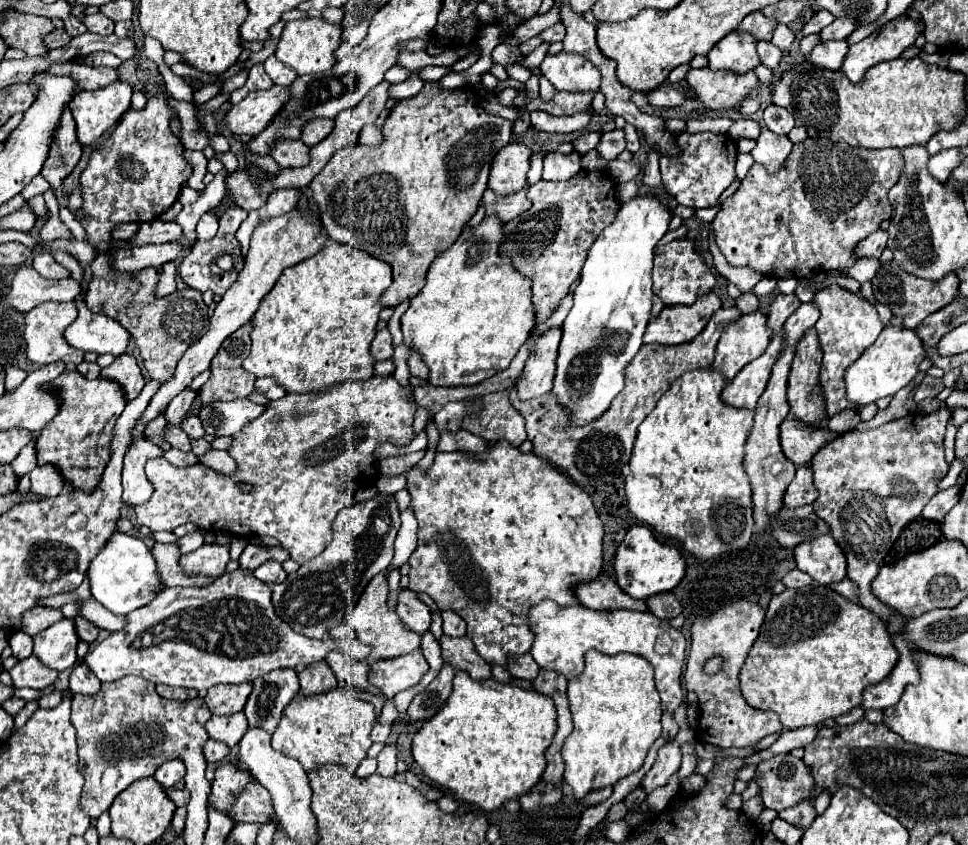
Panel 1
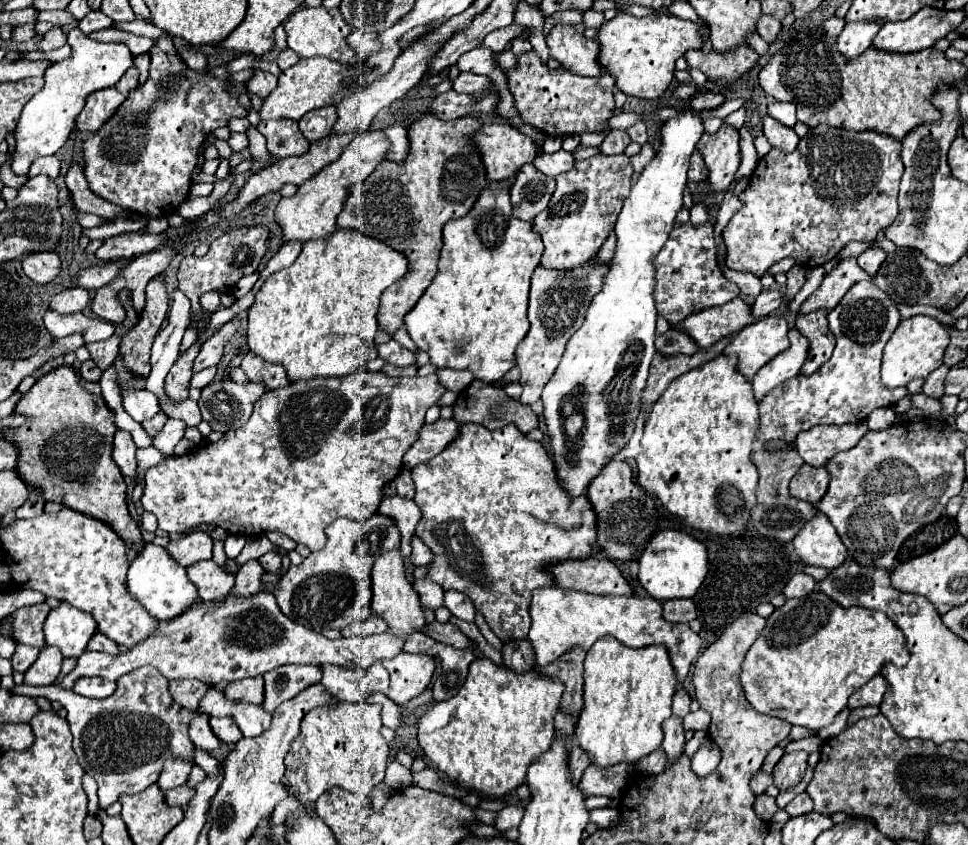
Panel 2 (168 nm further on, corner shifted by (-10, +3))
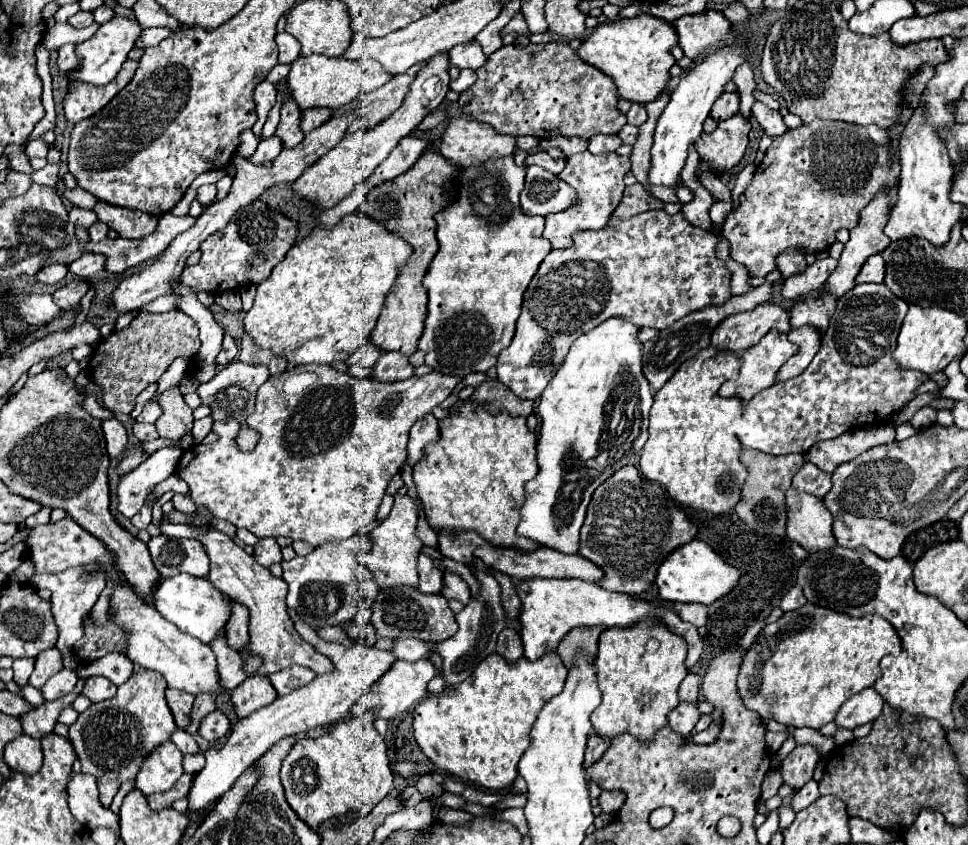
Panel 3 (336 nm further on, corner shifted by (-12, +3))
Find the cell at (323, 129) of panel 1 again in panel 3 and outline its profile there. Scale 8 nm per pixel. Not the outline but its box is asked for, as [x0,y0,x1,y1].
[302,107,332,133]

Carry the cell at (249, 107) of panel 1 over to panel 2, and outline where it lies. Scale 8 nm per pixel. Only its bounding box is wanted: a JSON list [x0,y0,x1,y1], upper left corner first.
[260,57,358,119]

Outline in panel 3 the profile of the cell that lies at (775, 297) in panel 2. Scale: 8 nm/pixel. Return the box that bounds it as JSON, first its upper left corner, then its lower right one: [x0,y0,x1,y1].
[780,257,838,299]

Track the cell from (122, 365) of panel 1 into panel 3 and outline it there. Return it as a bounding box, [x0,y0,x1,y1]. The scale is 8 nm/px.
[136,401,160,423]

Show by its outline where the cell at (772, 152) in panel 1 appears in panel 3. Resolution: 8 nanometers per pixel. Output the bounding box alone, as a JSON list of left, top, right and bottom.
[752,101,788,137]

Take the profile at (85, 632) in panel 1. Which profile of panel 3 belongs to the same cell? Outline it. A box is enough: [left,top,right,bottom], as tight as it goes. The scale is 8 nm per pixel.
[80,651,132,685]

